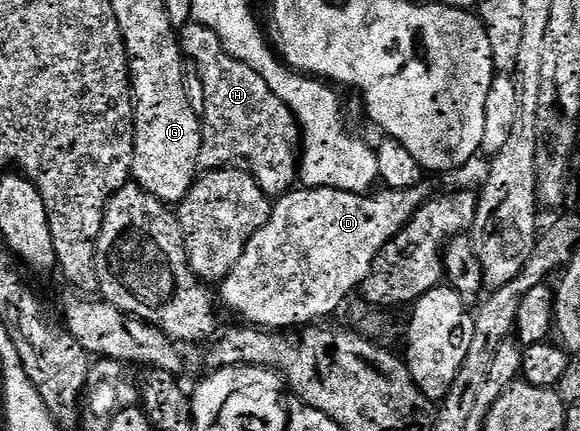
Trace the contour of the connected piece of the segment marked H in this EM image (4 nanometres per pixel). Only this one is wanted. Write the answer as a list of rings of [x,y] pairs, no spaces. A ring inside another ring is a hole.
[[[229,53],[229,55],[217,55],[209,63],[209,76],[204,76],[203,86],[206,96],[211,97],[211,107],[213,103],[213,127],[217,131],[221,131],[221,139],[225,143],[230,143],[229,151],[237,159],[246,159],[249,162],[247,165],[248,170],[251,172],[252,177],[257,180],[258,186],[262,192],[275,195],[274,197],[281,197],[286,194],[298,182],[299,179],[299,160],[297,161],[297,155],[299,159],[299,152],[303,147],[303,134],[302,129],[299,126],[297,116],[294,115],[293,110],[285,104],[279,97],[275,95],[271,85],[267,83],[255,69],[251,69],[243,61],[239,61],[236,54]]]

